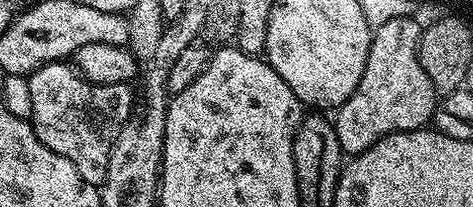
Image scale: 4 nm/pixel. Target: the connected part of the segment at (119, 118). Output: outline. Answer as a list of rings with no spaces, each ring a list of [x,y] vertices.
[[[67,61],[46,63],[44,67],[31,72],[26,83],[27,91],[31,94],[29,122],[34,127],[39,140],[49,149],[53,149],[53,153],[61,153],[61,157],[69,157],[69,161],[77,165],[77,173],[81,173],[86,183],[94,187],[102,185],[105,181],[105,173],[109,169],[109,153],[113,149],[113,141],[133,114],[130,91],[132,88],[125,83],[117,85],[91,83]]]

